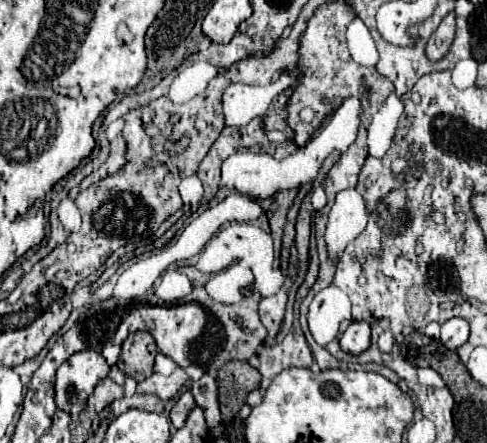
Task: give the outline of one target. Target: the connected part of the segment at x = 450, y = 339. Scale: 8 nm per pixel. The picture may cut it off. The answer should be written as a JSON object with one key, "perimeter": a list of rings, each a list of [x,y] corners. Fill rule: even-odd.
{"perimeter":[[[458,317],[446,321],[442,325],[442,337],[440,341],[448,347],[448,349],[458,349],[460,345],[464,345],[468,341],[468,335],[470,335],[470,325],[468,321],[462,321]]]}

